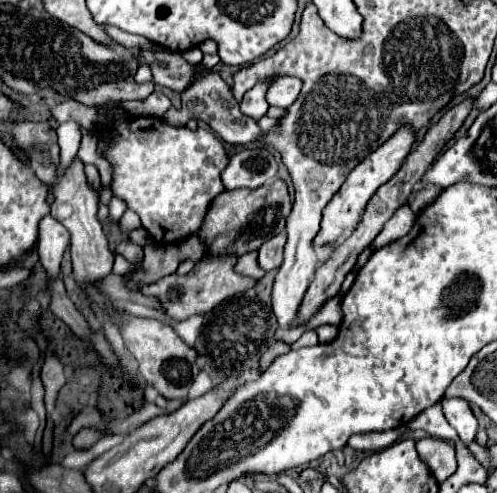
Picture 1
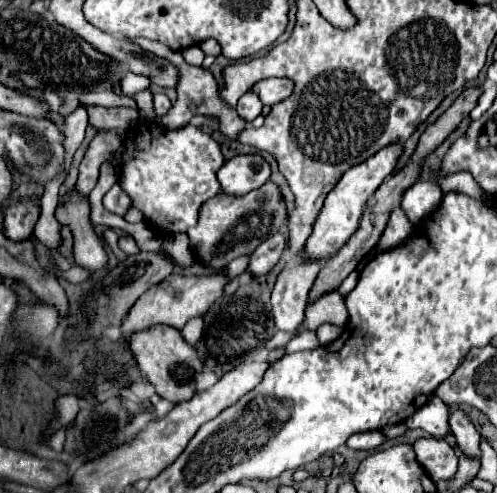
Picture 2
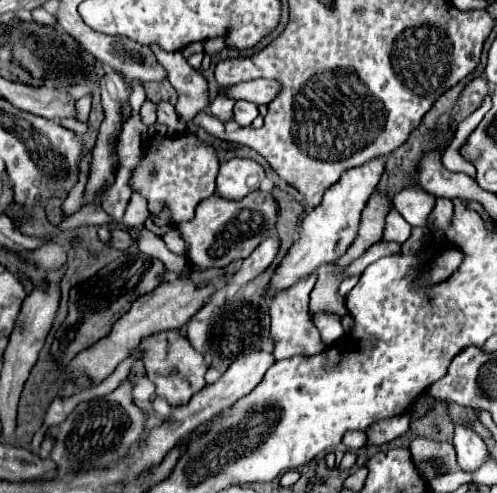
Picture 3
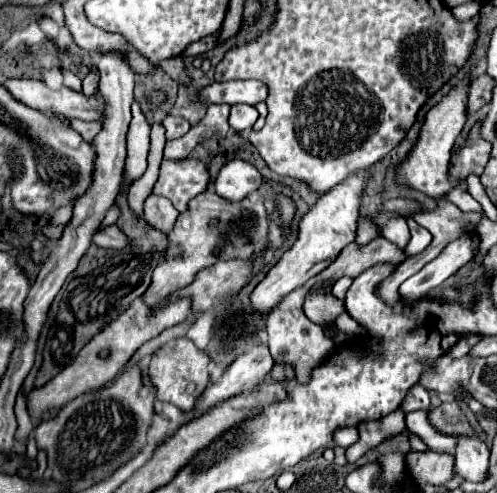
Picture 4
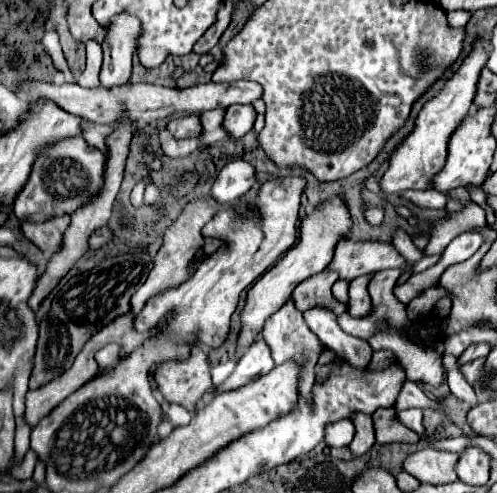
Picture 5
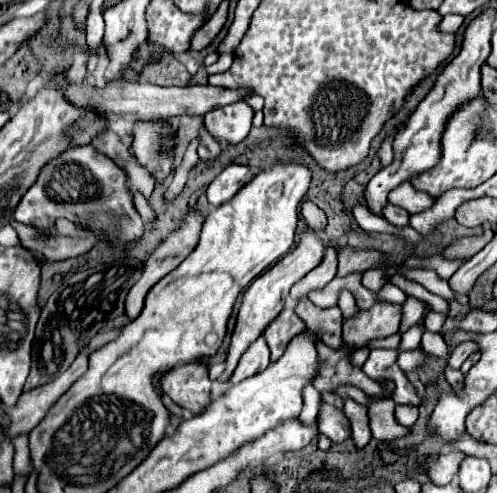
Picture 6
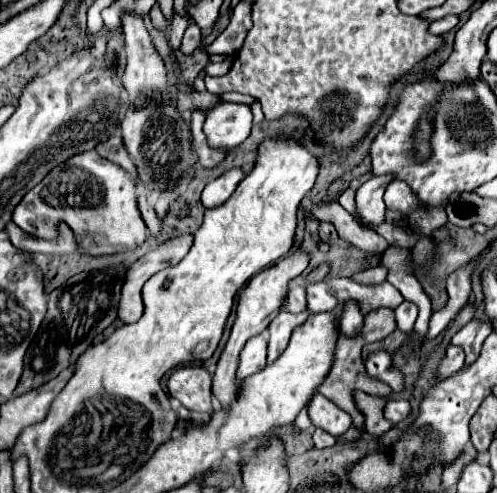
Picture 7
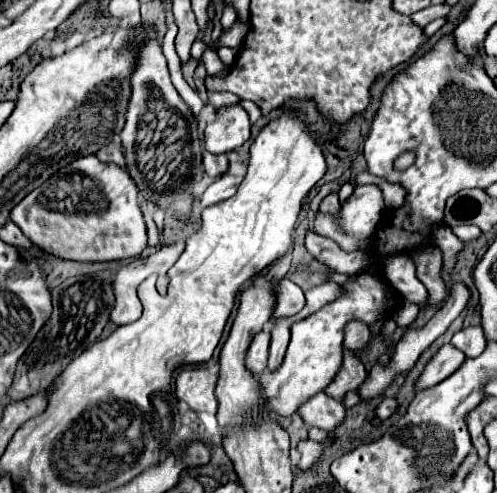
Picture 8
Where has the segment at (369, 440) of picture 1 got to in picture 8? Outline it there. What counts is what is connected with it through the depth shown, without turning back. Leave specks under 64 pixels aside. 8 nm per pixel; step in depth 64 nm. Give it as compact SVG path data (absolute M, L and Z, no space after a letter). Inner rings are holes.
M318 392L298 408L298 416L306 426L320 430L336 430L344 420L344 406L326 392Z

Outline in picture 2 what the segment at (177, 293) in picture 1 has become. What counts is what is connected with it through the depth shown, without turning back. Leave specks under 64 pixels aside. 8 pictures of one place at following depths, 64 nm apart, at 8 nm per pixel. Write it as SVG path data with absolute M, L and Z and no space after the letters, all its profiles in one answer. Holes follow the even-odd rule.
M268 182L258 190L244 196L224 196L216 194L202 204L198 214L198 224L188 228L190 248L194 256L210 268L224 268L238 256L252 254L266 238L280 232L286 222L286 202L278 192L278 186ZM172 274L172 276L164 278L160 284L156 284L156 288L150 288L148 292L144 292L144 296L140 296L140 300L136 300L136 304L130 308L126 320L122 322L124 340L128 340L128 336L132 332L140 332L140 330L152 328L156 324L166 324L166 326L180 330L190 318L206 314L206 310L222 296L226 282L228 282L228 278L222 274L218 274L218 276Z

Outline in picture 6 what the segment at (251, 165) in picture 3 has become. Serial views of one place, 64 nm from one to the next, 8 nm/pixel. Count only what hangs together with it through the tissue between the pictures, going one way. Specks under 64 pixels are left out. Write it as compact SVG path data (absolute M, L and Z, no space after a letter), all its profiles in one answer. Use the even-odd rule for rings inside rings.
M230 164L222 174L218 174L214 178L214 182L208 184L206 188L206 198L208 198L208 204L218 208L222 206L224 202L228 202L244 182L250 180L250 172L246 166L240 166L240 164Z

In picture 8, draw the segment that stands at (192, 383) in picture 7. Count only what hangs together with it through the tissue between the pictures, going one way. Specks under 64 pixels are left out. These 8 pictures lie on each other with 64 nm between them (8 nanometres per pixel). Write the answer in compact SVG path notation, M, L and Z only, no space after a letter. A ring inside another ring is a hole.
M190 368L182 370L176 378L176 396L186 402L194 412L210 412L216 414L216 382L218 374L212 374L206 368Z

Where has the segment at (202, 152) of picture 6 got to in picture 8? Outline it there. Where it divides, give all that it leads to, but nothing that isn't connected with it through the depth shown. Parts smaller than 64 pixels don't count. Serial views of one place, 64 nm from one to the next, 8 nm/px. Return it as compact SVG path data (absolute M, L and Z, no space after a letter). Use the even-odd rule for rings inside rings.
M204 150L204 170L212 178L218 178L218 176L226 174L228 172L228 158L226 158L226 154L212 156L210 152Z

